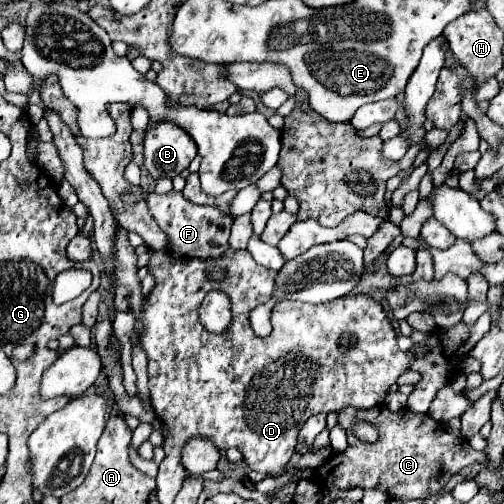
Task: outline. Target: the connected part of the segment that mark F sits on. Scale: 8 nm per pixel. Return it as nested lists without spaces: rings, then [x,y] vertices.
[[[174,189],[164,195],[148,193],[146,201],[158,227],[168,235],[168,251],[172,255],[186,257],[186,259],[196,257],[200,261],[216,261],[230,249],[228,237],[230,237],[230,227],[234,221],[230,215],[210,205],[194,205],[192,201],[184,199],[184,195]]]

